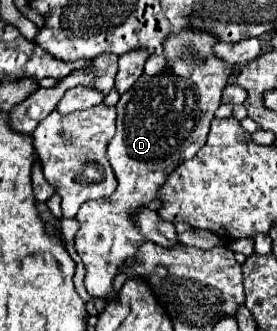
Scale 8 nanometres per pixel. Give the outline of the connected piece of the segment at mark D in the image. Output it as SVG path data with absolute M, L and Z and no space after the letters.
M185 30L185 34L169 36L163 44L163 54L149 56L143 74L139 80L121 94L117 102L117 134L113 142L107 148L107 160L111 162L115 176L119 180L117 190L105 198L105 200L91 200L81 206L75 220L81 224L77 236L75 236L75 250L79 252L83 264L85 264L85 288L91 296L107 298L111 296L111 282L117 274L119 264L123 264L129 256L135 254L135 250L145 242L137 226L133 224L133 214L139 206L145 202L151 202L155 198L157 188L165 182L165 176L171 174L181 162L193 158L207 142L207 134L213 122L213 114L221 104L221 92L227 84L229 74L233 72L231 64L221 62L211 46L215 44L215 38L211 34L203 32L191 32Z

